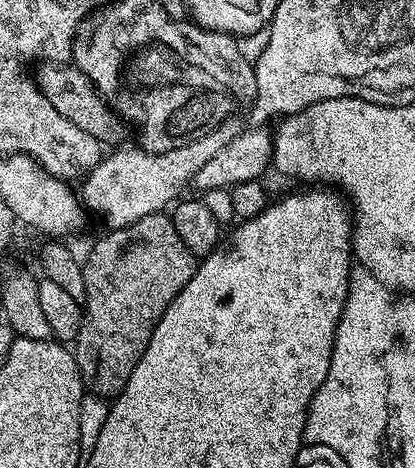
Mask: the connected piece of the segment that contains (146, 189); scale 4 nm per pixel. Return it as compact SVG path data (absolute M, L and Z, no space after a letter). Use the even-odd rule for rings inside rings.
M228 118L205 136L197 136L188 144L164 152L149 152L142 147L119 146L92 165L90 172L82 179L79 197L83 206L100 216L108 229L127 228L133 222L154 212L162 212L174 205L184 195L183 187L190 185L195 172L205 166L237 135L234 119ZM183 192L183 193L182 193ZM168 204L168 206L166 205Z

